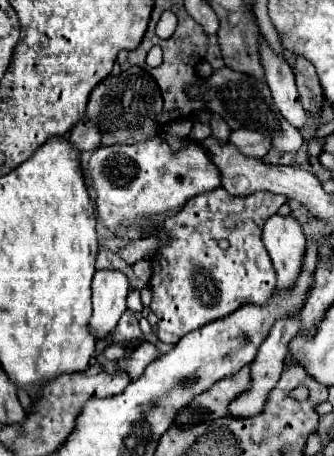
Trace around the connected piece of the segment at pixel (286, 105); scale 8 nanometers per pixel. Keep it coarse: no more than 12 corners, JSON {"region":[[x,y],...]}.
{"region":[[264,38],[258,44],[266,82],[280,114],[294,128],[308,116],[290,64]]}

